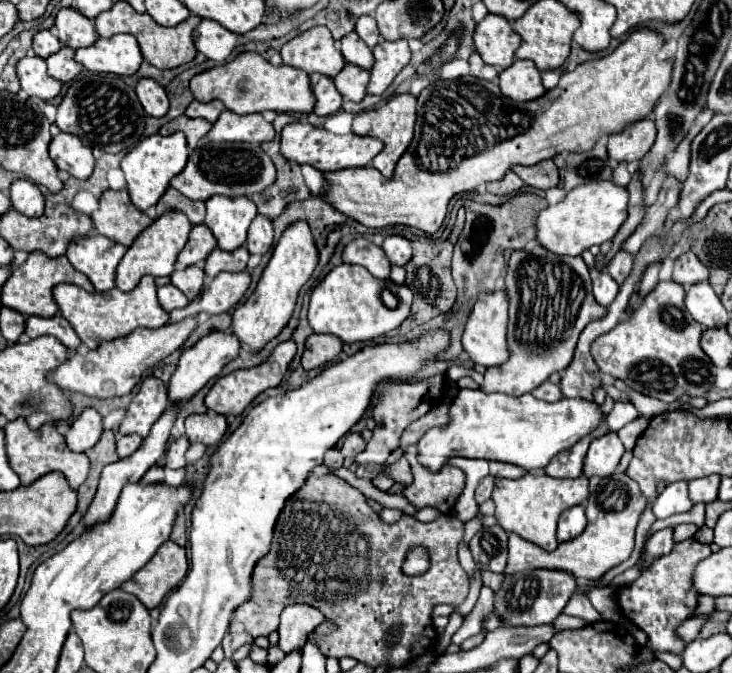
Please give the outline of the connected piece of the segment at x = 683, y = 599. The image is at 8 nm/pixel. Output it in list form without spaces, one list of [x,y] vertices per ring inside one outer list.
[[[686,539],[682,543],[676,543],[672,553],[658,557],[642,575],[630,583],[618,589],[616,597],[620,603],[622,613],[636,623],[646,635],[646,647],[652,653],[676,653],[682,655],[686,641],[678,639],[676,629],[680,627],[682,621],[686,621],[698,607],[698,593],[692,587],[692,577],[694,577],[694,567],[710,555],[710,545],[698,543],[696,539]]]

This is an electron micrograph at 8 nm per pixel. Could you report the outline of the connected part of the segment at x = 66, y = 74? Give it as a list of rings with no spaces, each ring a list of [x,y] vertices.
[[[60,47],[60,51],[50,55],[46,63],[48,63],[48,75],[58,79],[60,83],[72,81],[82,71],[82,65],[74,61],[74,51],[70,47]]]

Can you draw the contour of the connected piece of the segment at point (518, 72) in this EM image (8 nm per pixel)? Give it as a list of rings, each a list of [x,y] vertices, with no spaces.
[[[516,59],[506,67],[498,77],[498,85],[502,95],[514,101],[532,101],[546,91],[540,81],[540,71],[530,59]]]

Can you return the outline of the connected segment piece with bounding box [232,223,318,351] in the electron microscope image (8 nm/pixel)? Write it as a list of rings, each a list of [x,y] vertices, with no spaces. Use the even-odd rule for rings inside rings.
[[[290,223],[290,227],[282,233],[282,239],[274,247],[270,263],[262,271],[262,277],[252,297],[248,297],[248,301],[234,311],[232,331],[234,335],[238,335],[242,347],[250,351],[260,351],[270,339],[274,339],[284,329],[284,325],[292,317],[298,291],[310,279],[316,265],[318,249],[314,243],[314,235],[310,235],[310,227],[306,227],[306,223]]]

